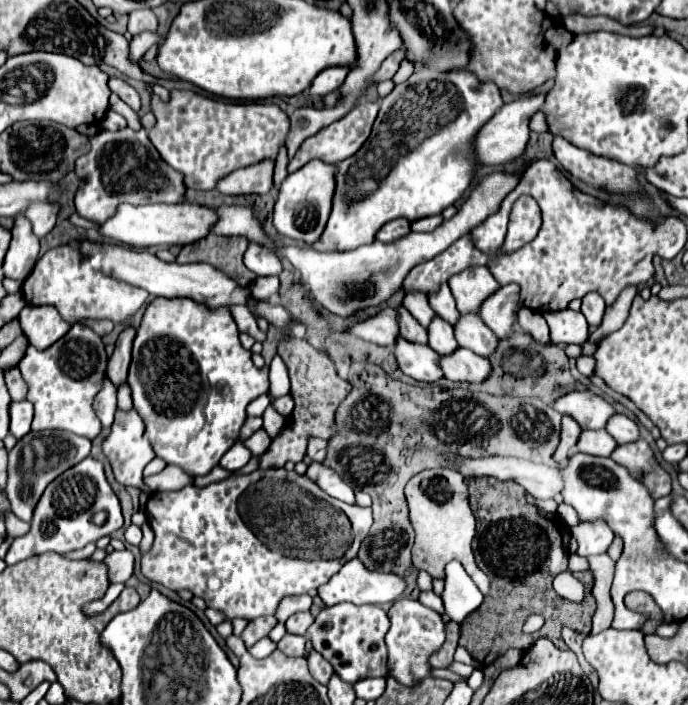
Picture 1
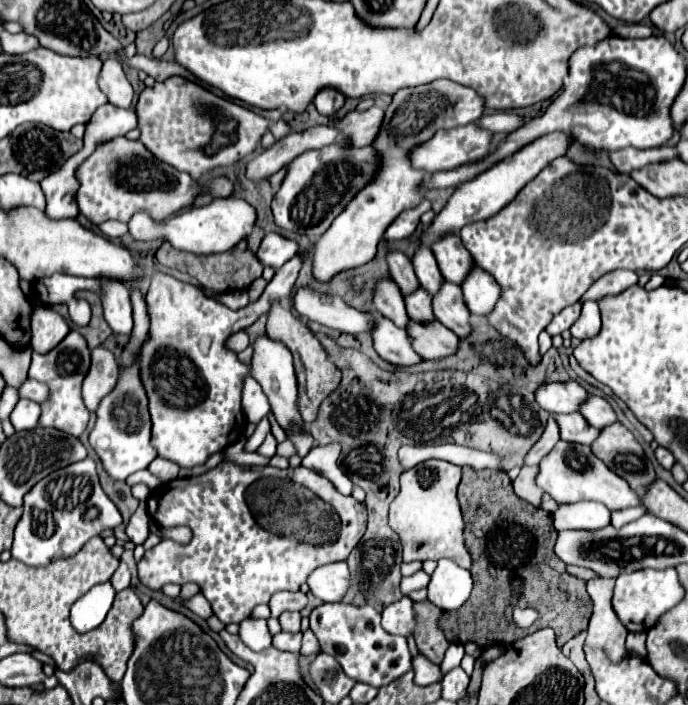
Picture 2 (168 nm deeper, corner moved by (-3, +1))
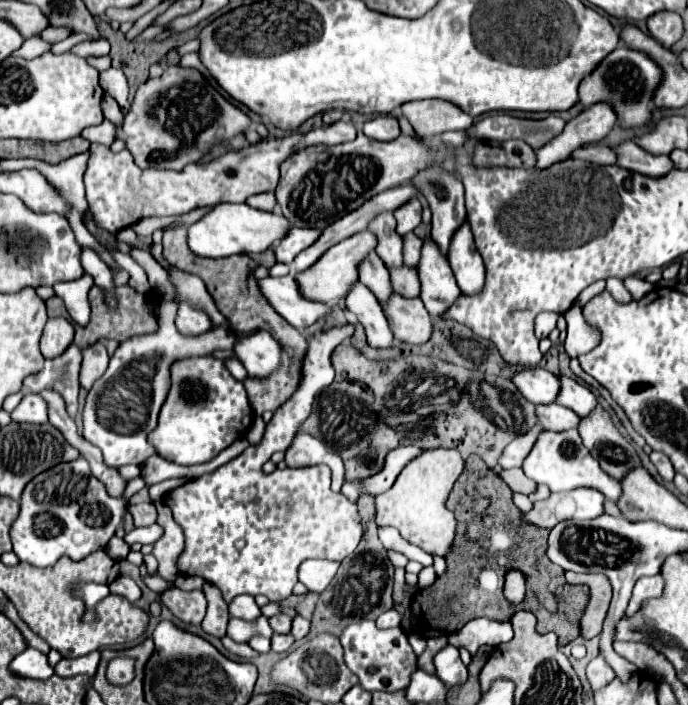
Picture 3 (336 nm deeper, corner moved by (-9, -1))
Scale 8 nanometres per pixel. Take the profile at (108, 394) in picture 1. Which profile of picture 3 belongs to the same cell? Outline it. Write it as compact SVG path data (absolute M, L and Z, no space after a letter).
M96 342L94 346L82 348L82 368L80 368L80 384L88 390L94 380L98 380L100 374L104 374L108 366L108 352L102 342Z

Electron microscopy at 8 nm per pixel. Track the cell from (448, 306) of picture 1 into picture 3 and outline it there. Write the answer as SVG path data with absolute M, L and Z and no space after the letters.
M414 232L402 236L402 240L404 240L404 264L416 268L416 264L418 264L418 254L420 254L420 250L422 250L422 240L420 240Z

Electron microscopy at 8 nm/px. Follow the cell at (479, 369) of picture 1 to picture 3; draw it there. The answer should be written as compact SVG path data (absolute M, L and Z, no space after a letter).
M390 294L390 298L382 302L382 312L398 342L424 344L430 338L432 318L420 298L400 298L398 294Z

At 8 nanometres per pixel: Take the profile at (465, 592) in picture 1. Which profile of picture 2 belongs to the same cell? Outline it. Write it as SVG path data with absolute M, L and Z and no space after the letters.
M442 558L428 584L428 600L442 610L458 610L468 602L472 586L474 582L468 570L460 568L454 560Z

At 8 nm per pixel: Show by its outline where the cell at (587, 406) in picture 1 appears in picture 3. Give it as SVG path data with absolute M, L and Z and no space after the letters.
M542 368L516 370L512 382L518 388L518 392L532 404L550 404L556 400L556 394L560 390L558 378Z

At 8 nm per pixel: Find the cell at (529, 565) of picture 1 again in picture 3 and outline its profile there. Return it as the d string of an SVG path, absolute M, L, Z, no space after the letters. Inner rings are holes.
M470 456L464 464L464 472L458 478L458 482L454 484L448 500L446 500L448 510L452 510L456 514L458 526L456 526L456 536L454 536L454 544L448 550L448 554L444 556L446 560L446 574L438 576L436 582L430 588L418 590L412 596L412 632L420 634L422 638L434 638L434 636L442 636L442 634L452 634L456 630L460 630L466 622L474 620L474 618L490 618L490 620L510 620L510 616L518 610L530 610L534 614L538 614L538 632L556 632L558 642L564 646L572 640L578 638L578 618L582 616L582 610L586 608L586 598L588 598L588 586L568 586L568 582L564 580L564 570L556 564L552 564L546 558L546 528L536 528L536 526L526 526L526 522L522 522L518 518L520 510L514 506L512 502L512 490L500 480L498 474L494 474L478 456ZM484 570L494 570L500 578L496 592L492 590L482 590L480 588L480 574ZM508 570L520 570L526 576L526 598L520 604L510 604L504 594L502 594L502 582ZM540 588L548 588L558 602L558 610L554 612L554 616L538 602L536 592Z

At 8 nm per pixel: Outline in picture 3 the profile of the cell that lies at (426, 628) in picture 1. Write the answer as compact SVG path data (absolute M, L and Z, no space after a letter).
M388 610L384 614L380 614L376 618L376 626L378 628L392 628L392 626L400 626L400 614L396 610Z

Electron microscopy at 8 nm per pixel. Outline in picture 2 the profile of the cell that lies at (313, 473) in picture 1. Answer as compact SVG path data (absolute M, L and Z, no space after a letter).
M328 444L328 446L316 446L310 450L310 454L302 460L302 466L326 476L338 492L344 496L352 494L352 480L340 470L338 466L338 454L340 446L338 444Z

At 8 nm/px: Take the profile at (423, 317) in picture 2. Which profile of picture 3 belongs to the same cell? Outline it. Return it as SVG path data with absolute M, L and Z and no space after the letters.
M398 266L398 268L388 268L390 272L390 284L396 294L404 298L416 298L418 296L418 274L410 266Z

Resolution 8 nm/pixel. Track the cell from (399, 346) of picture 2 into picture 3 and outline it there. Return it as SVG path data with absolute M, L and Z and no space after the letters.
M354 282L354 286L346 294L346 308L364 326L370 346L388 348L394 344L390 328L386 326L386 320L384 320L386 316L380 312L382 308L380 308L378 300L362 282Z

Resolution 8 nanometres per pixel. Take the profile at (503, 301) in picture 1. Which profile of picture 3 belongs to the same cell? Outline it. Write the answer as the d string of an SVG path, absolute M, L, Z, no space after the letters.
M464 222L454 232L446 258L450 262L458 288L464 294L476 294L484 282L484 262L474 246L474 238L468 222Z

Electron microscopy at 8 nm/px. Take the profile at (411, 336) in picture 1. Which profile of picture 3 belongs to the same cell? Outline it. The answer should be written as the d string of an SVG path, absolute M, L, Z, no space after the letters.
M370 252L358 264L358 280L374 292L374 296L378 298L378 302L384 302L392 294L388 268L384 266L384 262L378 258L376 252Z

